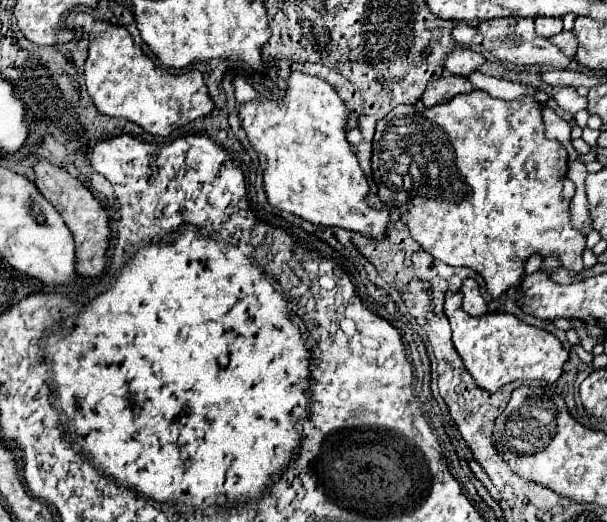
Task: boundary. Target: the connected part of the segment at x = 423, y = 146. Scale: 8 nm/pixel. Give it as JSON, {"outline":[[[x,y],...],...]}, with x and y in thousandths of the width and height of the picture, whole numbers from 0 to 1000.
{"outline":[[[783,170],[769,182],[750,182],[743,193],[736,197],[723,197],[717,205],[697,205],[694,209],[694,220],[723,239],[733,255],[651,255],[651,239],[647,239],[647,228],[651,224],[667,224],[674,220],[674,213],[680,216],[684,209],[680,205],[671,205],[671,201],[657,201],[651,205],[634,228],[624,228],[621,232],[621,247],[618,247],[618,262],[614,262],[614,297],[611,297],[611,324],[614,324],[614,343],[621,351],[621,374],[628,385],[634,385],[638,393],[651,393],[657,404],[661,404],[661,423],[674,435],[677,443],[677,454],[707,485],[713,489],[717,496],[736,504],[736,508],[763,508],[763,511],[773,511],[779,519],[786,519],[799,542],[802,542],[802,561],[809,569],[822,569],[825,561],[832,561],[839,550],[852,550],[855,538],[858,538],[858,527],[862,527],[862,508],[865,500],[871,496],[871,489],[878,485],[891,485],[895,492],[914,485],[921,489],[924,496],[924,508],[941,515],[941,519],[957,519],[960,515],[960,477],[964,477],[964,454],[947,443],[941,431],[937,431],[937,389],[924,381],[924,362],[928,362],[928,343],[934,335],[934,289],[931,282],[918,270],[918,266],[901,266],[898,262],[898,236],[891,228],[891,209],[885,201],[885,193],[871,190],[868,186],[868,197],[865,193],[825,193],[825,190],[812,190],[806,186],[802,174],[792,174],[792,170]]]}

